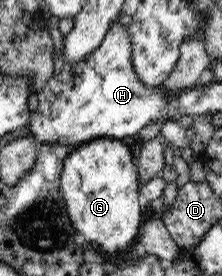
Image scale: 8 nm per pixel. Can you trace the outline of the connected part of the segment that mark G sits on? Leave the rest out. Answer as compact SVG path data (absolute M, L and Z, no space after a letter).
M99 139L75 148L64 161L60 184L71 226L85 236L85 242L93 246L91 250L101 250L101 254L127 254L133 249L141 226L141 206L137 201L141 185L136 158L127 144L123 144L122 140Z

